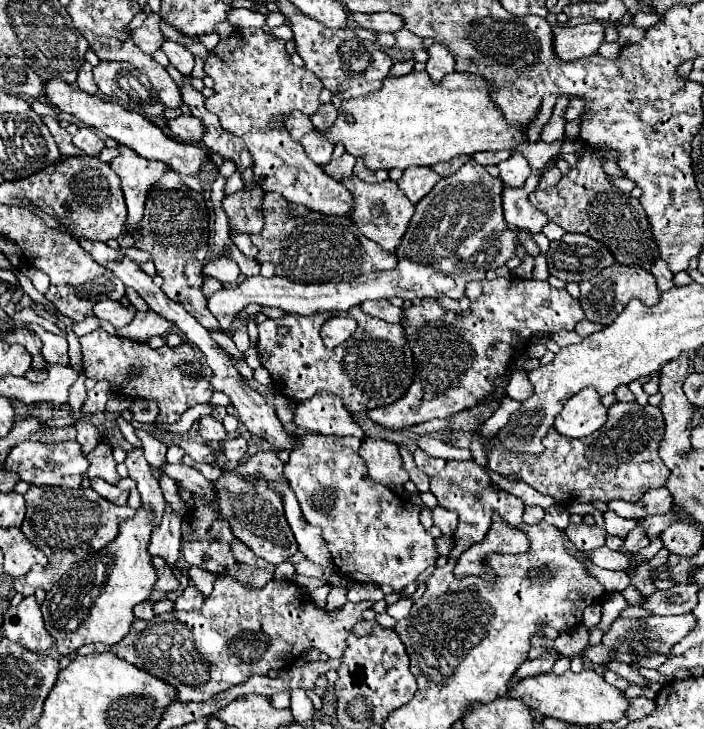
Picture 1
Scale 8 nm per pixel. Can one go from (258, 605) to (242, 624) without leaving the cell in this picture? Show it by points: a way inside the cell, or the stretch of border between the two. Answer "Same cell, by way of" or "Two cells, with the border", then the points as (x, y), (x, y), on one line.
Same cell, by way of (255, 613)

